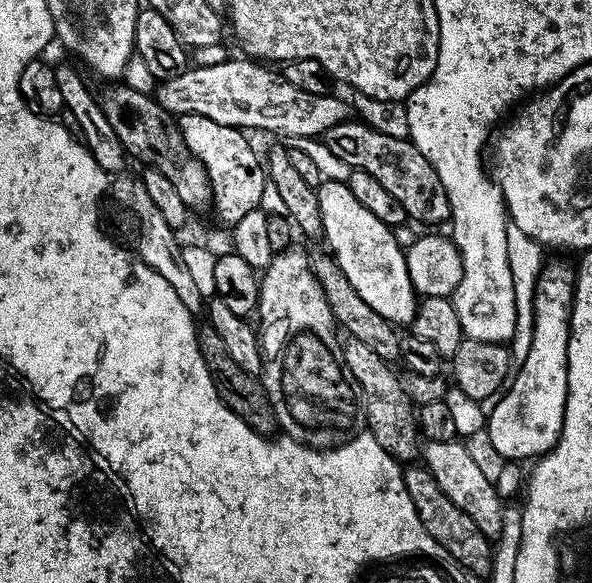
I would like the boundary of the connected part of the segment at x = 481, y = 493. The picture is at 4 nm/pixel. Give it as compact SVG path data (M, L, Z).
M459 439L427 441L421 449L421 461L433 475L437 487L441 487L441 491L445 491L445 495L449 495L449 499L453 499L453 503L457 503L457 507L461 507L461 511L465 511L465 515L481 527L483 534L492 539L498 538L503 532L505 501L499 497L495 483L485 479L484 472L477 467L466 444Z

